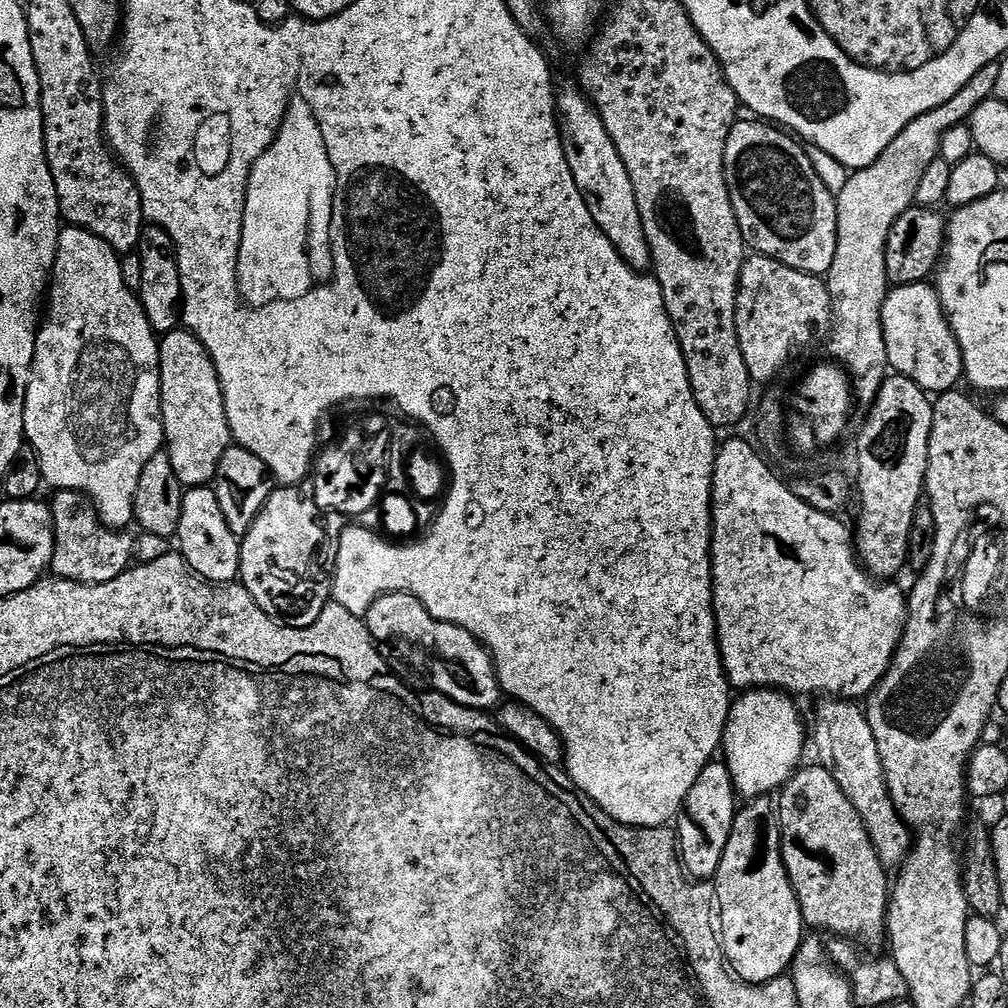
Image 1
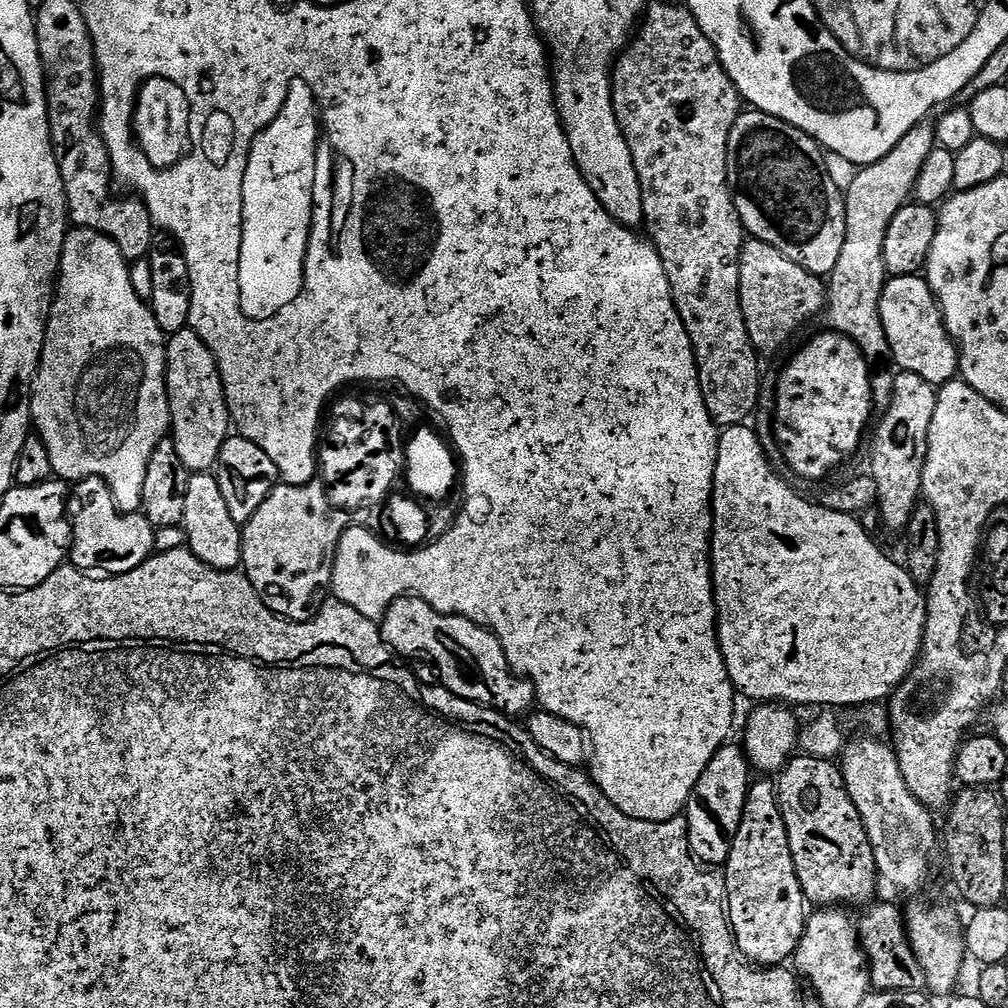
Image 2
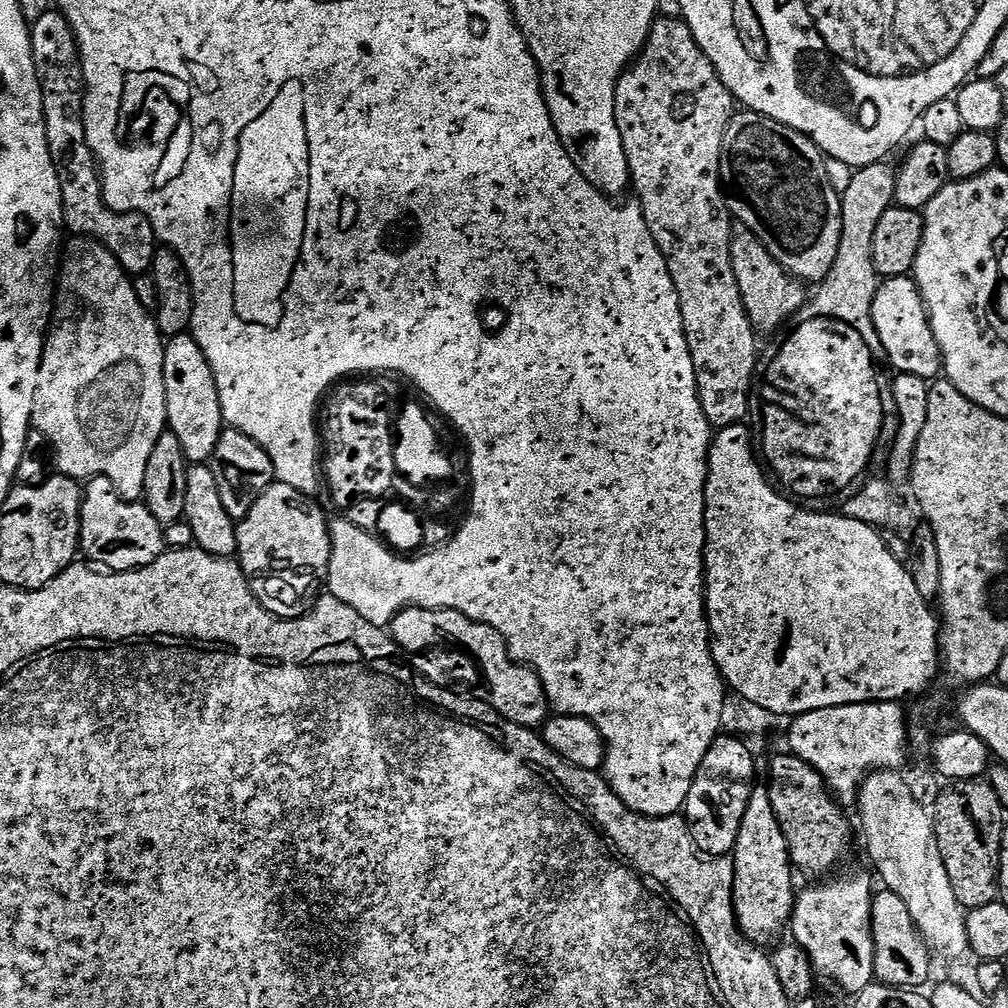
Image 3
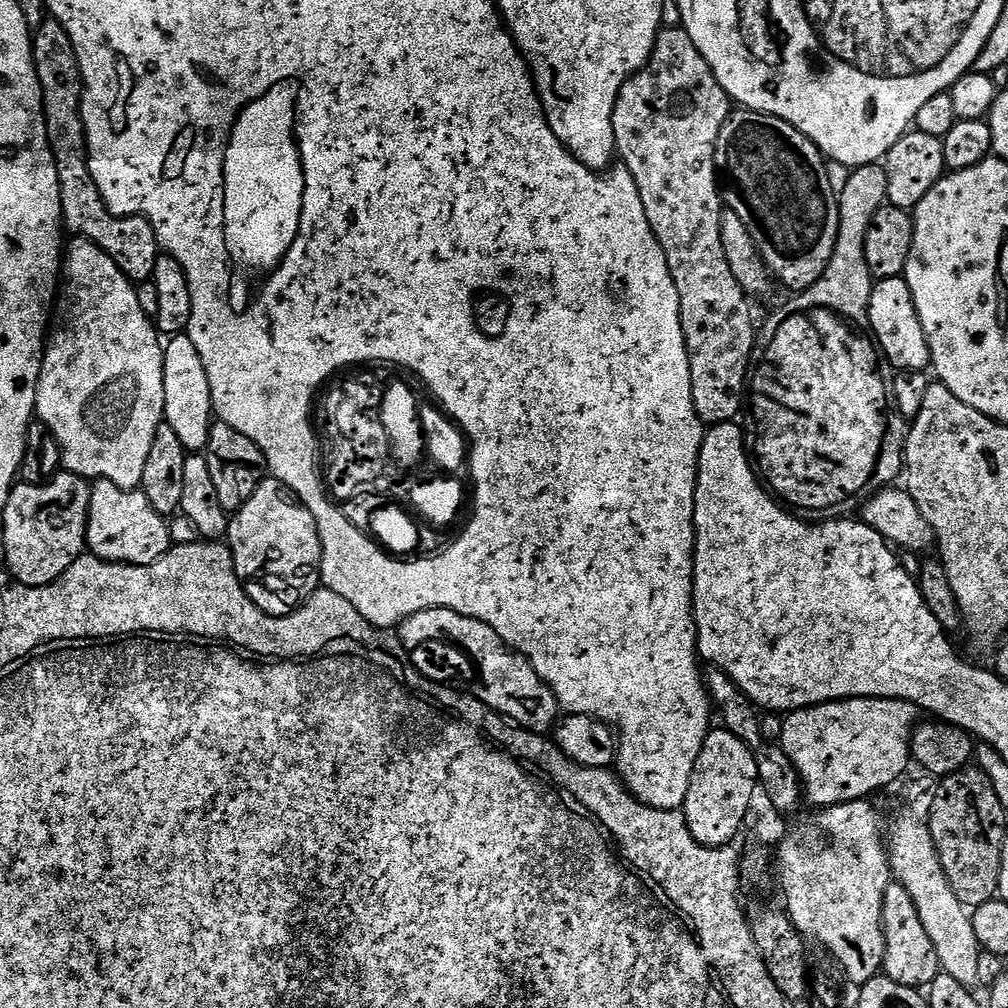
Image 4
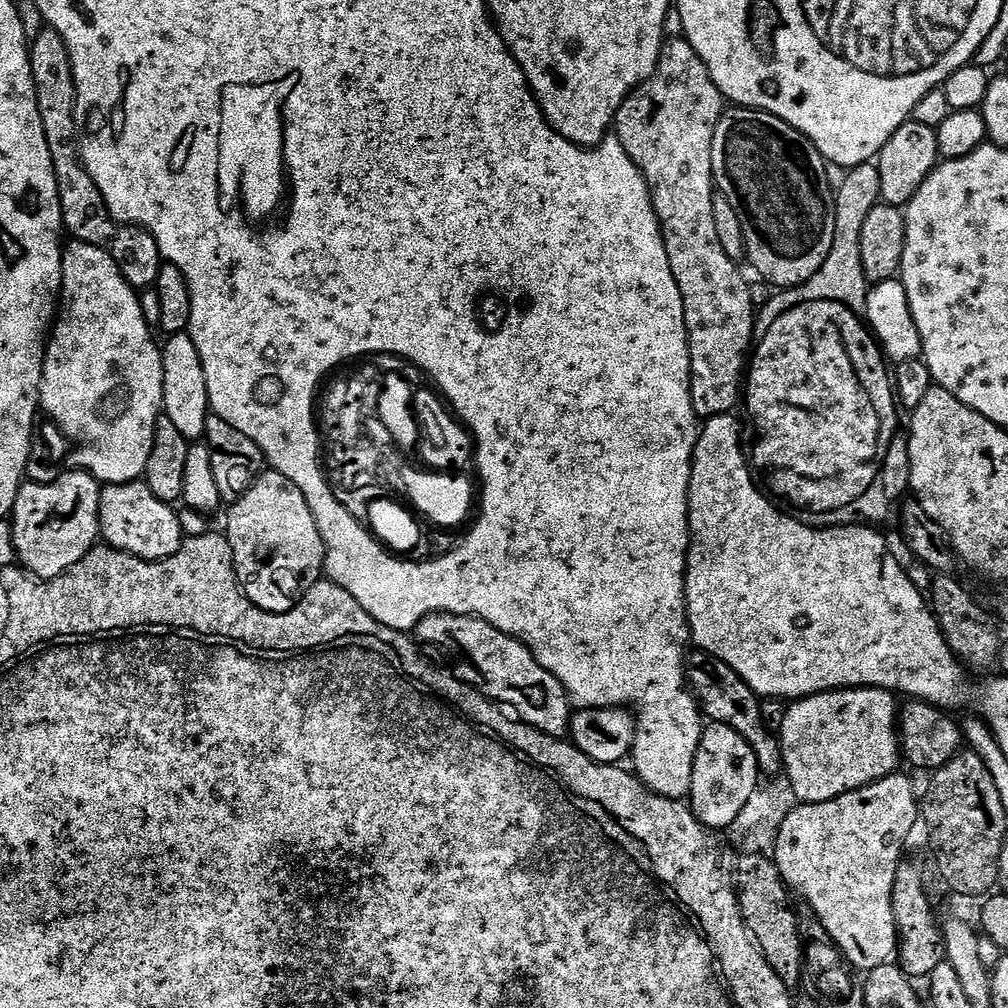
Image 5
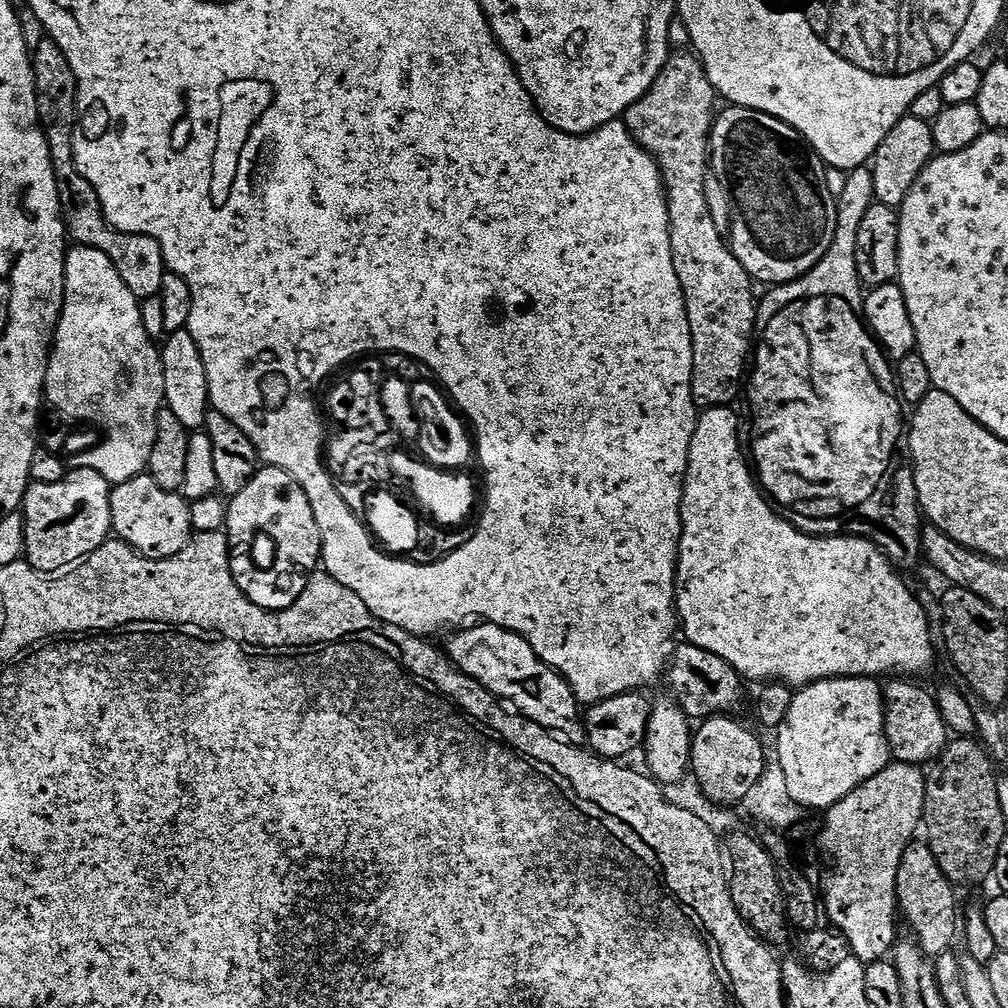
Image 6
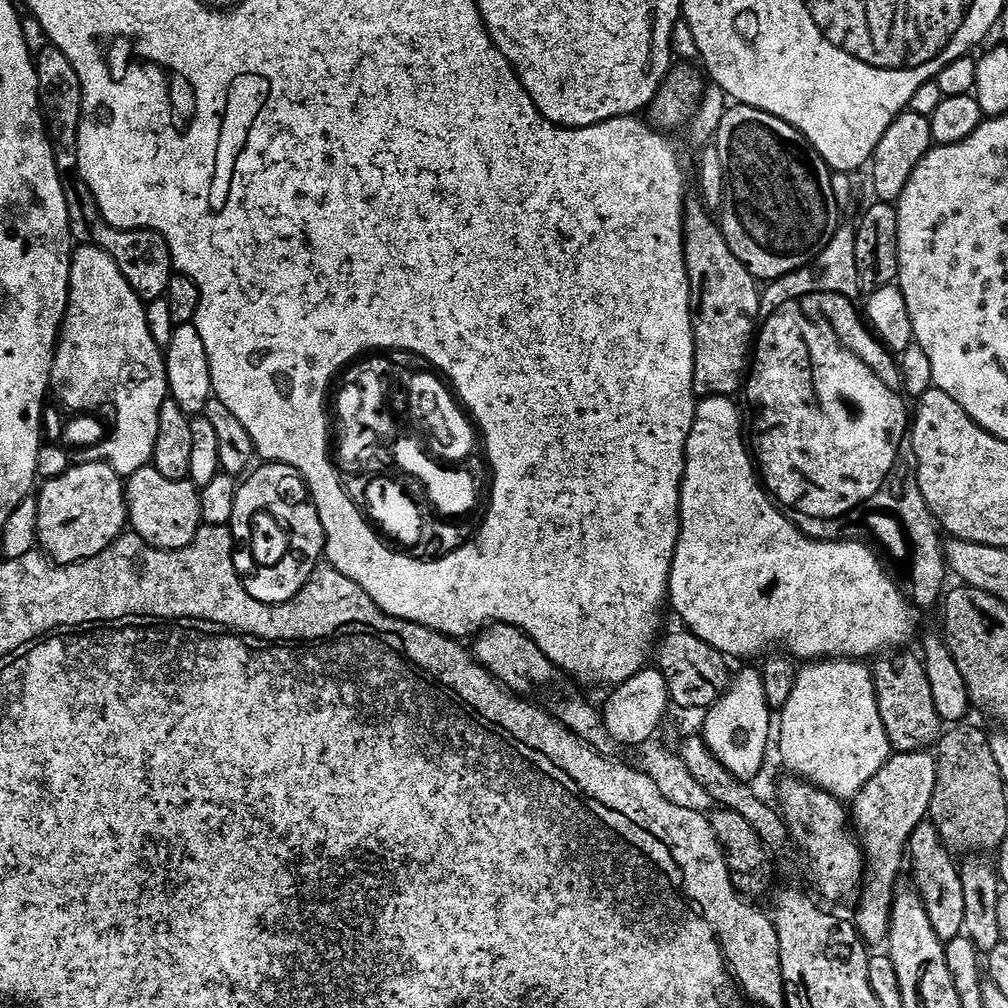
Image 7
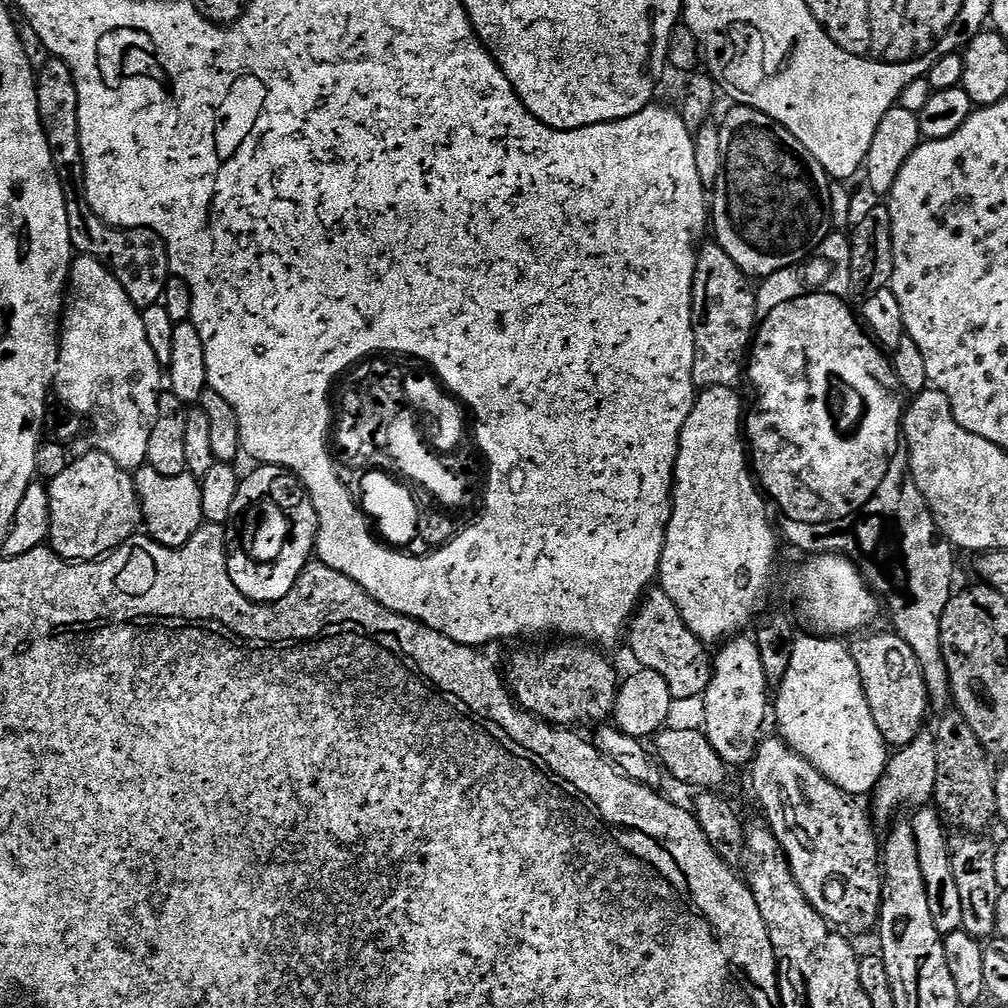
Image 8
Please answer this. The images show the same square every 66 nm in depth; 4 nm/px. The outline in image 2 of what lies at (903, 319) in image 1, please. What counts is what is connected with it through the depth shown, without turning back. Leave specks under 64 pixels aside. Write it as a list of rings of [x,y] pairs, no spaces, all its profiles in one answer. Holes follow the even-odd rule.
[[[923,275],[891,277],[881,294],[879,318],[888,339],[891,359],[896,359],[897,369],[900,372],[918,374],[918,378],[922,378],[927,384],[933,386],[948,384],[957,379],[958,349],[944,329],[944,319],[940,314],[940,306],[936,303],[936,296],[933,295],[927,279]]]

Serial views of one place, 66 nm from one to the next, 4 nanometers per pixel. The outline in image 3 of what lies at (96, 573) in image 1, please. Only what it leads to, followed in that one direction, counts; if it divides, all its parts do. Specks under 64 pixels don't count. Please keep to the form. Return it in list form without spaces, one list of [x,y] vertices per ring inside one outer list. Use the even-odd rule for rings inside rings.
[[[94,476],[83,485],[79,551],[85,561],[110,572],[145,568],[166,551],[164,531],[143,502],[122,499],[110,478]]]

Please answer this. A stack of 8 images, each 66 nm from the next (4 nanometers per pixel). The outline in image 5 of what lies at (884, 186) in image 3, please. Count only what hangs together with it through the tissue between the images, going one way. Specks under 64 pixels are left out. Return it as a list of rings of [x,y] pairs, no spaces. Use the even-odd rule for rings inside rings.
[[[875,163],[859,164],[856,168],[849,168],[845,174],[846,182],[842,188],[834,192],[836,197],[836,209],[834,218],[834,246],[822,262],[818,270],[818,278],[810,282],[810,286],[801,285],[800,291],[807,293],[807,298],[816,299],[816,286],[834,286],[834,284],[845,284],[848,287],[847,292],[852,292],[855,299],[855,309],[860,310],[864,307],[864,301],[868,299],[869,282],[864,276],[862,270],[862,226],[866,223],[866,218],[870,210],[874,210],[876,204],[881,203],[880,198],[880,178],[879,170]]]

